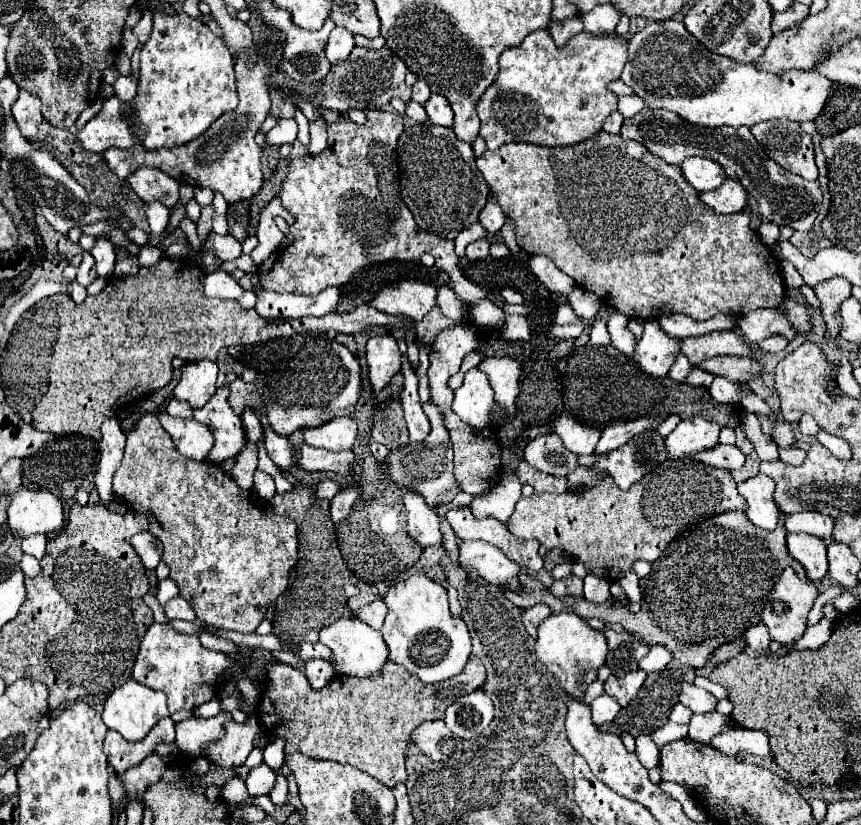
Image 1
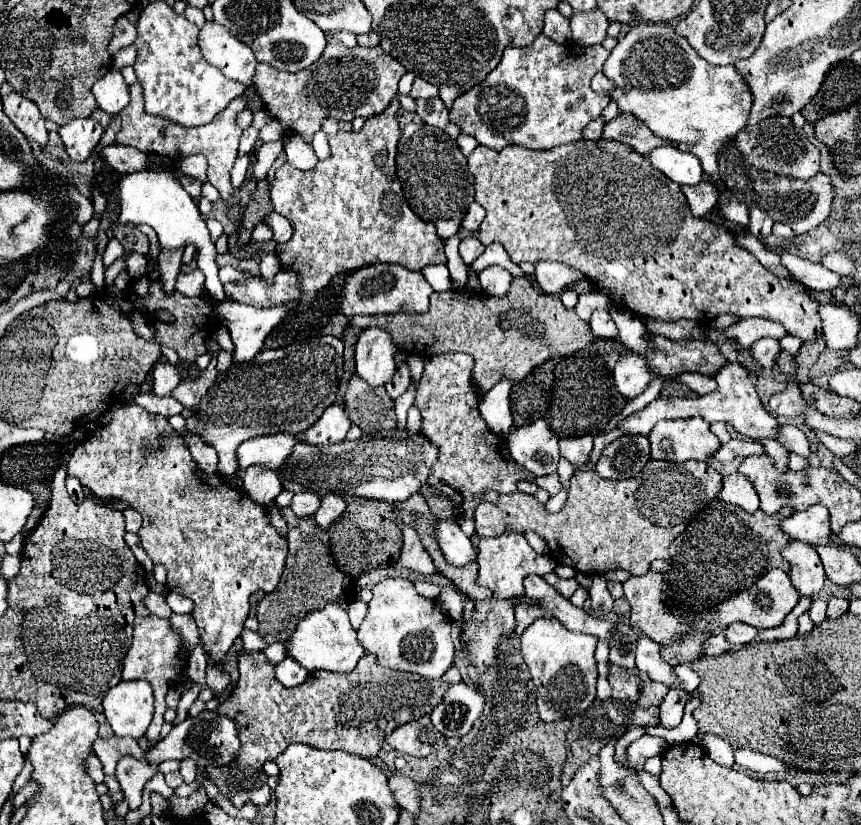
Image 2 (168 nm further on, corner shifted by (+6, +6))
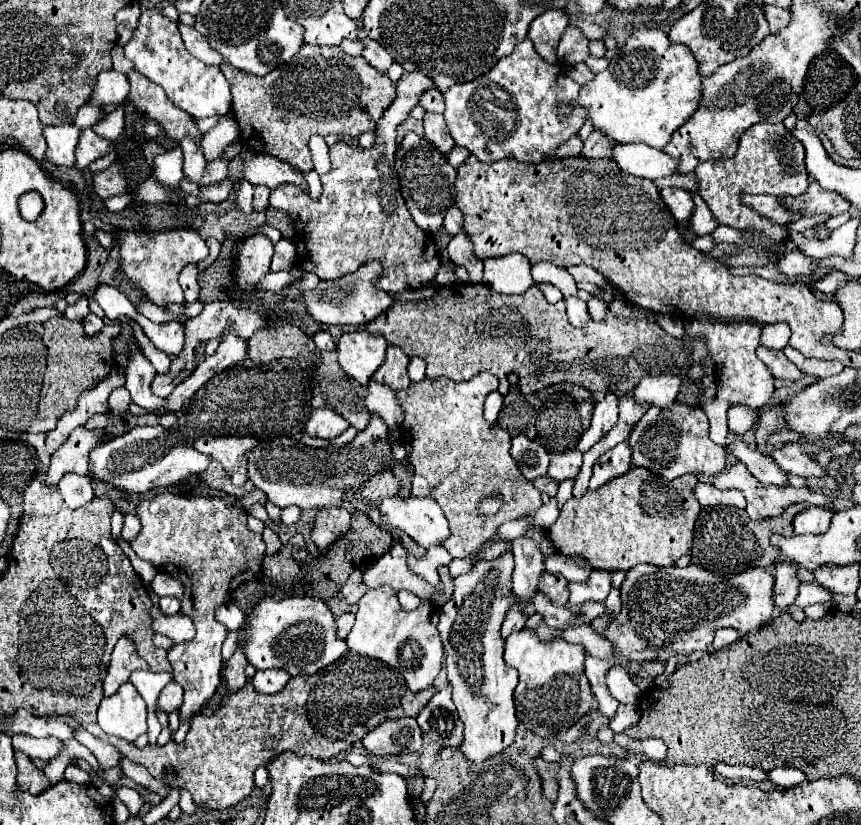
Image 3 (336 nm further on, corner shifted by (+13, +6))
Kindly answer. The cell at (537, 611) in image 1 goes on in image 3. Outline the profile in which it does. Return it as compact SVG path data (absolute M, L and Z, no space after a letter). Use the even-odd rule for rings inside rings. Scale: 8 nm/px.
M514 605L514 607L506 613L506 619L504 619L504 623L502 623L502 637L506 639L510 633L524 629L526 621L528 621L528 619L524 619L524 615L520 615L520 611L516 611L516 605Z

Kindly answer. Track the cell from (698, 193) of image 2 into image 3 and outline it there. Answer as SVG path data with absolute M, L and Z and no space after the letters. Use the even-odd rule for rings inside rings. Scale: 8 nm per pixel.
M664 187L660 191L660 195L678 221L684 221L684 219L688 219L688 215L692 215L692 195L690 195L690 191L678 189L678 187Z

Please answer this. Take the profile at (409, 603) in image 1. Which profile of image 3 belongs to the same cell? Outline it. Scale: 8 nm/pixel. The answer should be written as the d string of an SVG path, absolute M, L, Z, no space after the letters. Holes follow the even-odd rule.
M378 587L376 591L366 591L362 595L358 601L356 623L346 637L346 643L350 651L398 669L410 691L428 689L442 669L444 649L438 633L438 607L424 601L418 609L404 611L398 603L398 593L392 591L392 587Z

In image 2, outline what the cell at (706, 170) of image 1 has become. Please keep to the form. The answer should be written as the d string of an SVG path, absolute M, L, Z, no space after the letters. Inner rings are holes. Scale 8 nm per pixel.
M657 147L647 155L649 163L661 171L667 179L679 183L679 185L697 185L701 181L703 169L699 159L695 159L691 153L675 151L675 147Z

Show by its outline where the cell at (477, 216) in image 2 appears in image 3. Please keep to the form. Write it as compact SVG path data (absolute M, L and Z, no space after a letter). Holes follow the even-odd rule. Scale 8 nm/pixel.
M452 205L452 207L446 211L446 217L444 217L444 229L446 229L450 235L456 235L456 233L462 231L462 223L464 223L462 211L458 211L458 207Z

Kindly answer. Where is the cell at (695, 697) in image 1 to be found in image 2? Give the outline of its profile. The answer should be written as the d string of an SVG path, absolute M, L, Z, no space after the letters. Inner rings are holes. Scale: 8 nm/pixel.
M647 637L637 639L635 667L639 671L649 673L653 681L659 681L659 683L665 683L665 685L677 683L677 677L673 675L673 667L669 667L659 655L659 645L651 643L651 639L647 639Z

